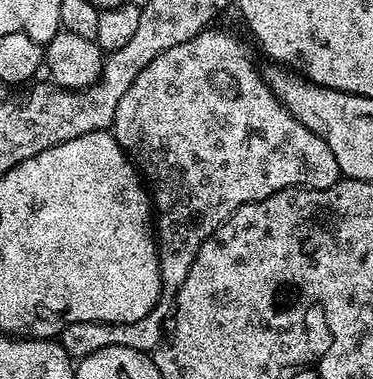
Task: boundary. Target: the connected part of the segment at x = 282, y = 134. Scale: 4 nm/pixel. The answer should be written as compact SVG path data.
M205 29L201 35L194 36L190 41L186 41L182 45L174 45L170 49L166 49L166 53L154 57L154 61L150 61L150 65L146 65L146 69L142 69L142 73L138 73L138 77L134 77L134 85L130 85L130 89L126 89L126 94L122 96L122 101L118 101L118 109L114 113L111 130L114 132L116 140L120 142L121 147L124 148L128 158L132 160L141 176L146 180L146 187L154 204L154 230L160 252L160 280L162 281L162 289L160 290L160 300L154 305L154 309L150 309L150 313L146 313L146 317L142 317L142 321L134 321L133 323L87 323L86 321L74 321L74 325L66 325L62 328L58 332L58 341L62 345L62 349L66 349L66 353L74 361L84 359L90 353L98 353L98 349L106 349L107 347L138 349L145 353L155 351L160 340L166 334L166 324L169 322L176 306L176 294L178 289L182 289L182 281L186 281L186 273L190 273L190 265L194 261L198 249L202 249L202 245L209 237L239 207L254 201L262 201L266 197L270 197L287 187L330 189L330 185L334 185L342 178L338 169L338 161L334 161L334 153L330 153L330 145L326 145L326 141L322 141L322 137L310 133L310 129L306 129L306 125L298 122L280 104L276 94L269 89L263 74L258 70L258 67L256 71L251 57L244 52L243 45L234 36L227 35L224 31L212 30Z

